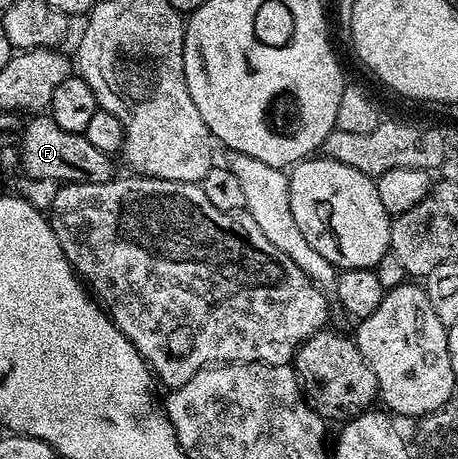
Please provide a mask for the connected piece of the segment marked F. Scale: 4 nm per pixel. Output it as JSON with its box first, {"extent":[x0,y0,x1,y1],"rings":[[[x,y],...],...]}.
{"extent":[19,116,117,184],"rings":[[[35,116],[31,123],[24,125],[21,130],[21,143],[19,158],[23,161],[22,173],[31,178],[45,177],[55,180],[60,184],[69,182],[109,182],[116,177],[117,170],[113,163],[112,155],[101,152],[83,134],[65,132],[65,128],[57,128],[57,124],[50,116]]]}

